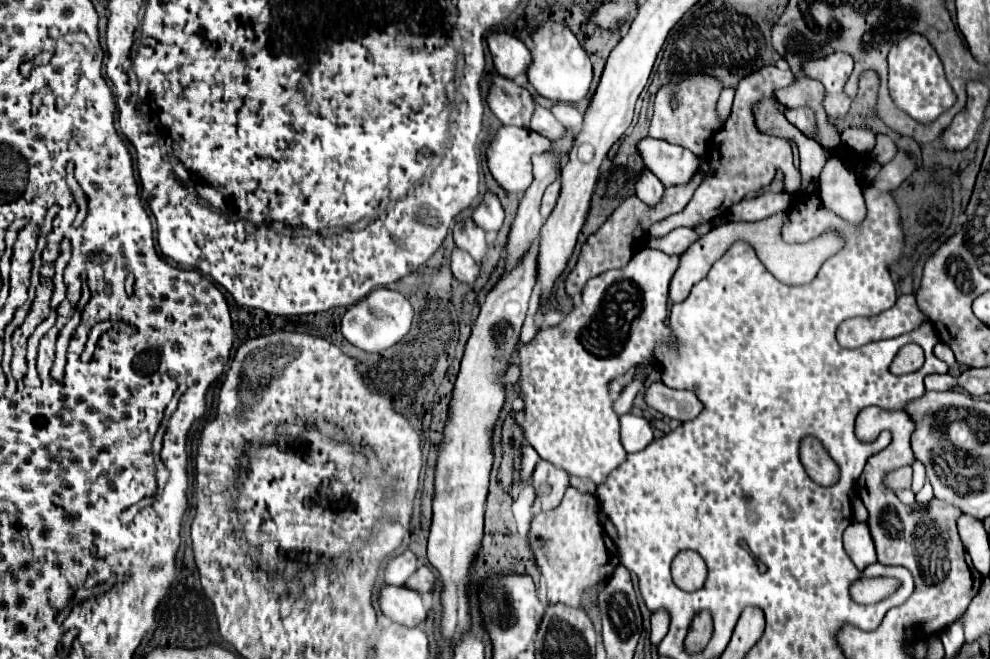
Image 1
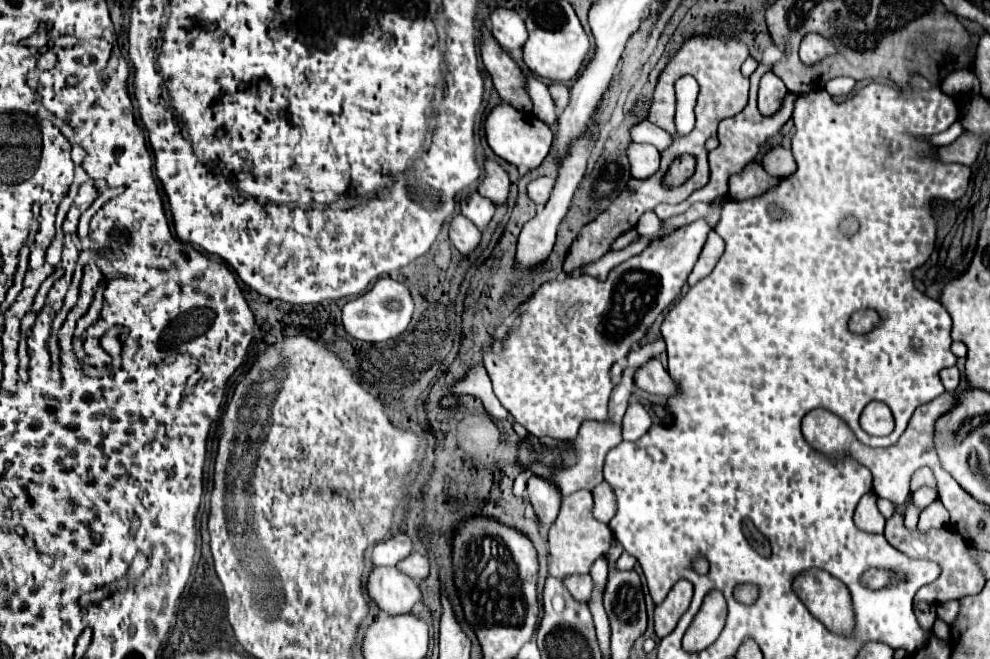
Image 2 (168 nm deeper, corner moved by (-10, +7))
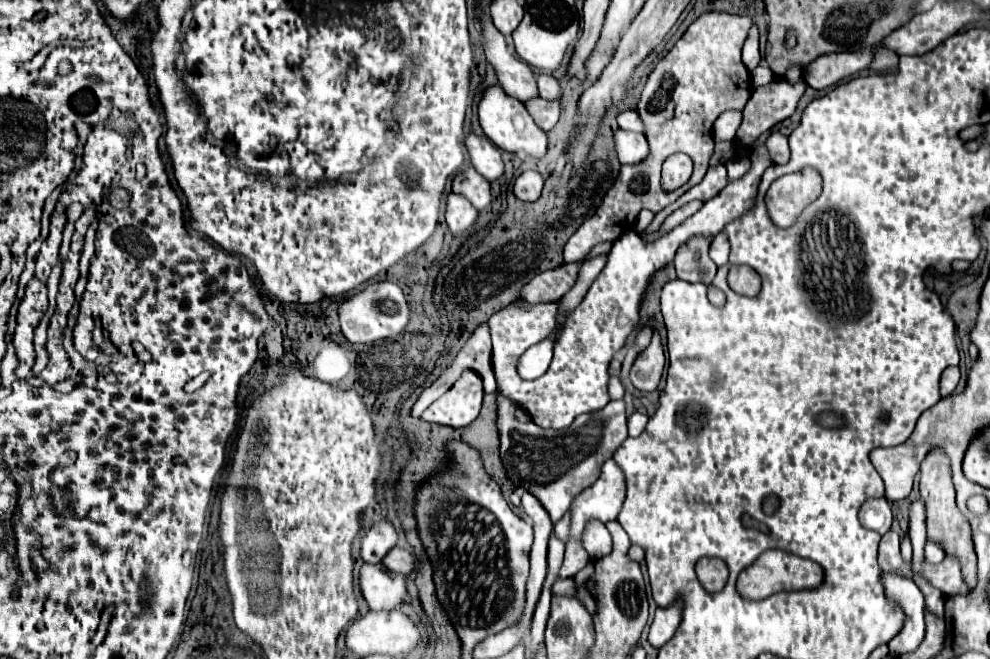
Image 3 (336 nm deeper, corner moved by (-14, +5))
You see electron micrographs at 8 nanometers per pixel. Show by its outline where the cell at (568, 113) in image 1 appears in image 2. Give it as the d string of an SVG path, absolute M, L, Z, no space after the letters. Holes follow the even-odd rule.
M553 83L553 85L549 87L549 91L551 91L551 97L553 97L557 109L563 111L563 109L569 105L569 89L567 89L563 83Z

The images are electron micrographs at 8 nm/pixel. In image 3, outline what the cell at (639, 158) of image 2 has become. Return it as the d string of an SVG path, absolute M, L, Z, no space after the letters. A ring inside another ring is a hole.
M617 129L613 133L613 141L621 163L639 163L647 157L647 139L641 133Z

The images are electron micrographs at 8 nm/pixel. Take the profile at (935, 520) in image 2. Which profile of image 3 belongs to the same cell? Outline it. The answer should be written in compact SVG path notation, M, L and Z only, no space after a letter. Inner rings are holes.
M927 541L925 545L925 559L929 563L941 563L945 559L945 553L943 553L943 547L935 541Z

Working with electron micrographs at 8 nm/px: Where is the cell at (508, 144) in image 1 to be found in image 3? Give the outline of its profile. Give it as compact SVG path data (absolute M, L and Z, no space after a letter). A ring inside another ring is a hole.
M491 85L483 91L483 97L479 101L479 123L485 131L485 135L501 149L509 151L509 153L519 153L523 151L525 155L531 155L531 157L543 157L547 153L547 135L545 131L541 131L535 121L531 119L531 115L527 113L525 105L515 99L515 97L509 97L501 85Z

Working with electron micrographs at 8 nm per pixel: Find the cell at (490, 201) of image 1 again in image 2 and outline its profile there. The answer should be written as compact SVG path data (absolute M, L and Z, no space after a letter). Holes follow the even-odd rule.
M487 161L485 179L479 185L479 193L483 197L491 199L495 205L507 203L507 197L509 197L509 177L495 161Z

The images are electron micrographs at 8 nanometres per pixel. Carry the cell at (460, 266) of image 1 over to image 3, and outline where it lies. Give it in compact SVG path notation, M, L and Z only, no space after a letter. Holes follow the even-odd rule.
M449 193L447 207L445 207L445 219L447 219L451 233L457 235L457 233L471 229L471 225L477 219L477 209L467 199L463 199L463 195Z

